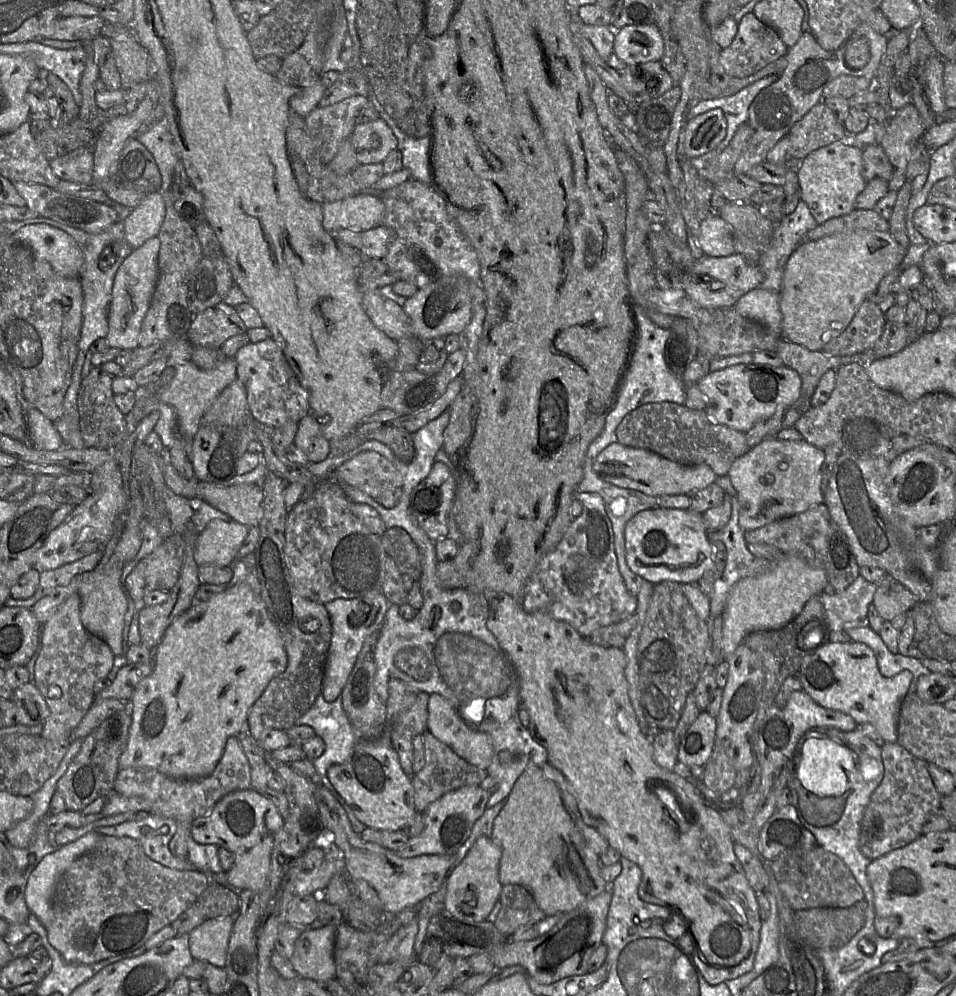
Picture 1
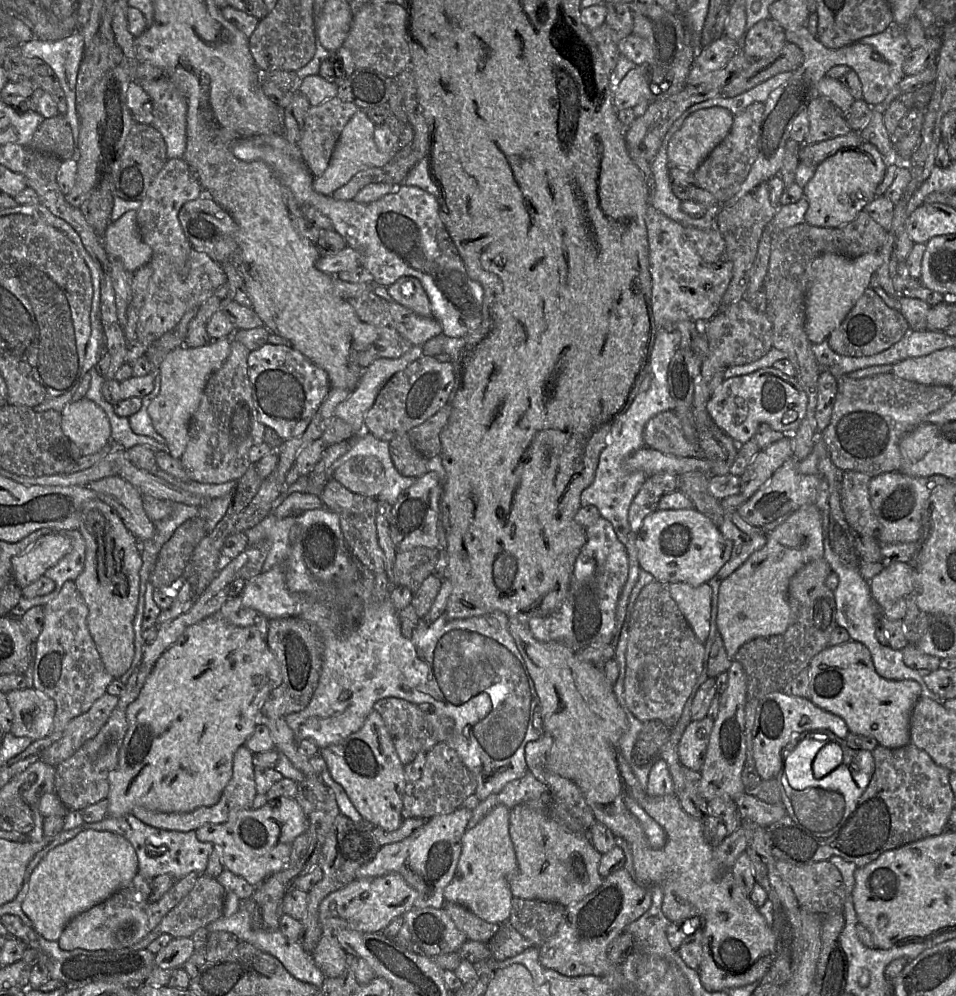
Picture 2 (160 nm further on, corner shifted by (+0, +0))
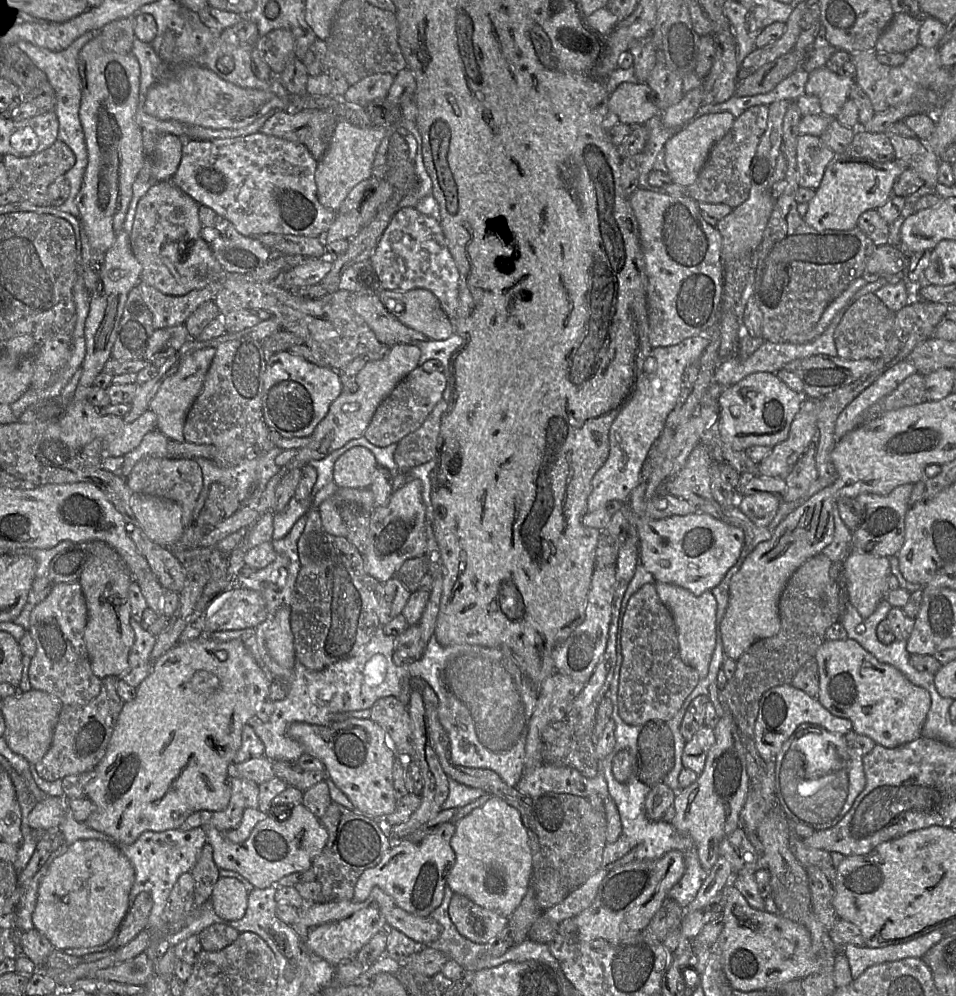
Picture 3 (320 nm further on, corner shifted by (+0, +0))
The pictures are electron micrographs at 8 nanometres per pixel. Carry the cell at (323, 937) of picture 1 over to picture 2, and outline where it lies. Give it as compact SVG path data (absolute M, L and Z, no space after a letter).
M323 933L311 956L326 978L334 978L344 971L348 954L333 934Z

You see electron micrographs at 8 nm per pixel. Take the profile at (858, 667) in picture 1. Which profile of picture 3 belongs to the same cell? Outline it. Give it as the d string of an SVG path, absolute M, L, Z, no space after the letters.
M826 640L817 650L815 659L819 673L819 702L835 716L851 720L853 731L870 737L886 748L895 748L918 739L931 706L927 690L911 683L904 674L892 665L879 662L856 640Z

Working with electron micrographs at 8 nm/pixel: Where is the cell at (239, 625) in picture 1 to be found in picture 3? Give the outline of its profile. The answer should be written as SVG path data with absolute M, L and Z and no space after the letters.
M209 636L201 639L178 643L161 656L152 667L150 674L140 683L133 700L124 703L116 726L109 740L104 757L99 761L95 777L85 787L85 797L94 805L94 810L85 824L93 830L102 832L119 844L133 844L144 832L164 832L179 829L184 821L198 811L219 812L225 810L230 801L228 769L241 746L243 727L256 716L259 705L268 699L270 681L259 667L248 648L239 640L219 642Z

